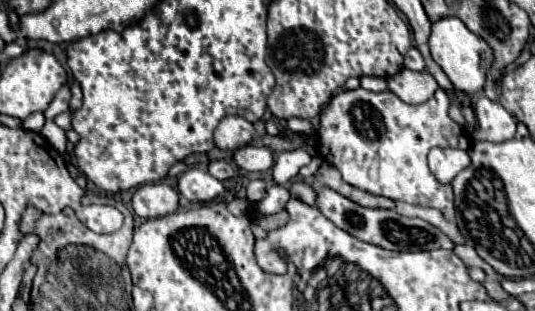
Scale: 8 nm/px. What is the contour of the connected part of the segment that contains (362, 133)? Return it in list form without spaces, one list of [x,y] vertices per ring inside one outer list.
[[[358,87],[356,91],[342,91],[340,95],[330,99],[330,103],[324,107],[320,115],[318,155],[326,163],[334,165],[342,173],[342,179],[352,187],[394,201],[404,201],[422,207],[436,207],[442,211],[446,219],[452,219],[454,217],[452,185],[440,185],[438,179],[430,173],[426,163],[426,155],[430,147],[470,147],[468,131],[448,117],[448,107],[450,101],[444,89],[438,89],[428,101],[420,105],[408,105],[390,91],[372,93],[362,87]]]

